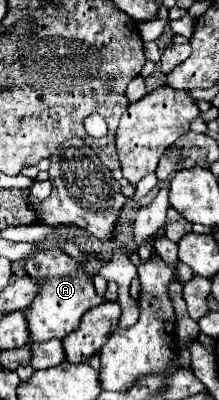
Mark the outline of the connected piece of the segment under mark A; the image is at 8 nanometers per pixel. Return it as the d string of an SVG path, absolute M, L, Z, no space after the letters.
M39 249L35 257L27 259L25 263L27 275L33 279L43 281L43 289L35 297L33 305L25 309L27 321L29 321L29 333L31 341L43 343L49 339L63 339L71 331L79 327L81 317L91 309L103 303L103 297L97 297L93 289L93 277L79 269L73 257L63 253L61 249Z

